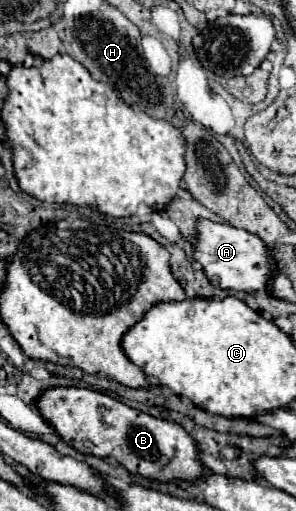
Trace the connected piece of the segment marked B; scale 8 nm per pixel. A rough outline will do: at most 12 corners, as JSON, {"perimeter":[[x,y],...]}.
{"perimeter":[[52,388],[38,408],[66,444],[130,474],[208,474],[180,424],[106,394]]}

